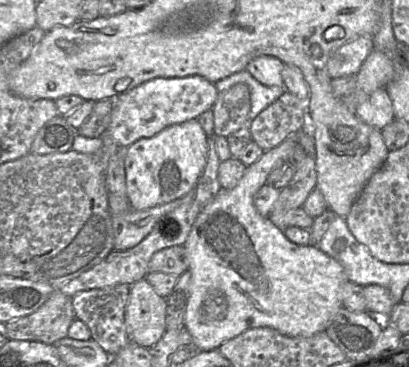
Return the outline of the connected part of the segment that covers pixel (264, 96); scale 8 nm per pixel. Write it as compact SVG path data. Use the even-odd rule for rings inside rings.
M242 70L215 83L218 92L223 92L238 83L249 87L251 110L249 120L254 120L266 107L274 103L286 90L284 86L265 86L258 82L247 70Z

